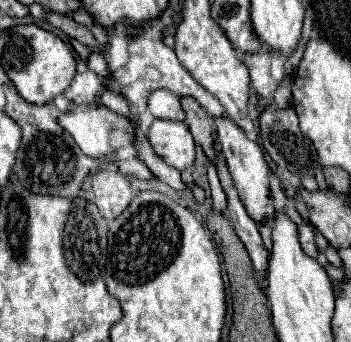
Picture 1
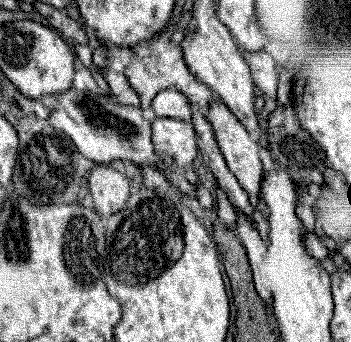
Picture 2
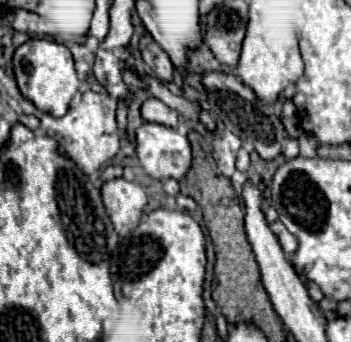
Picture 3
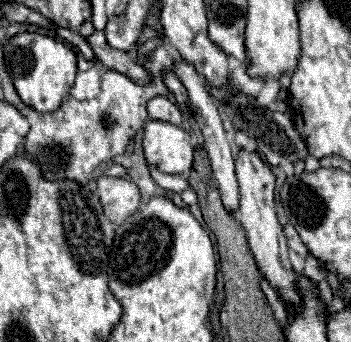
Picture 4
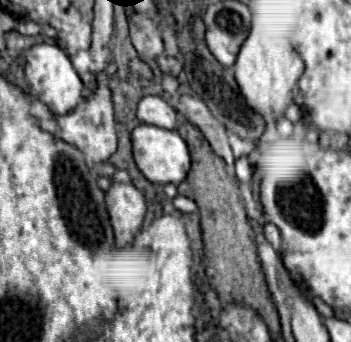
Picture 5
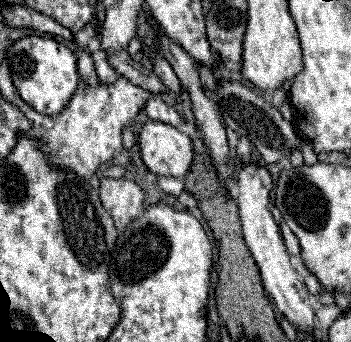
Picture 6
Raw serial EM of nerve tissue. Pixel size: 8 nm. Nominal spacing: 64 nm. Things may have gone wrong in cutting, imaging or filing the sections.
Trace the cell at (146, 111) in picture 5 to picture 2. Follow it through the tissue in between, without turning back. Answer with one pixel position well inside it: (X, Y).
(166, 104)

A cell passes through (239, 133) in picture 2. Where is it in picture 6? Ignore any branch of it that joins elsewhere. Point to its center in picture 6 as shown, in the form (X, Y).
(262, 234)

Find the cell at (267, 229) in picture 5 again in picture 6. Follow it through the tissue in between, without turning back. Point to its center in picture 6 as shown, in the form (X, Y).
(293, 245)

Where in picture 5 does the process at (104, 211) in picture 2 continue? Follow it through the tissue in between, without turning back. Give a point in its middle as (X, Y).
(127, 207)

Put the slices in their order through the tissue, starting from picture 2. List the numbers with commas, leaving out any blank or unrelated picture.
2, 1, 4, 6, 3, 5

